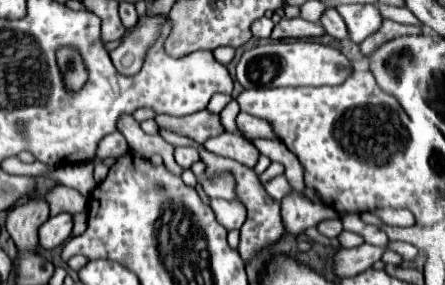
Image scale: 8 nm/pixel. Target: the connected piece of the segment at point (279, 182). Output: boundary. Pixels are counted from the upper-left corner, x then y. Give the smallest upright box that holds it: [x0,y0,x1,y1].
[262,174,292,200]

